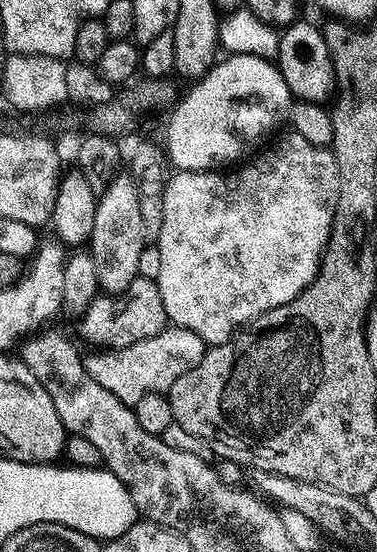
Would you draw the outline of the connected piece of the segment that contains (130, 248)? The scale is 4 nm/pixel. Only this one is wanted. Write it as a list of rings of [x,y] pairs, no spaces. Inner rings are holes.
[[[115,174],[105,181],[104,187],[98,196],[96,206],[96,219],[92,222],[92,234],[88,241],[88,251],[92,254],[92,262],[96,262],[96,278],[98,287],[108,294],[117,294],[125,291],[125,288],[134,281],[138,275],[140,266],[140,254],[147,247],[144,238],[144,222],[140,219],[140,198],[138,186],[134,183],[134,177],[129,174]]]

